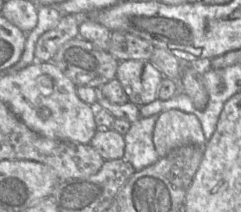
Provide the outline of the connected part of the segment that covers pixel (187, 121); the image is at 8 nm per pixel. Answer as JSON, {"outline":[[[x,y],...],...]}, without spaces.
{"outline":[[[169,109],[161,112],[157,118],[153,131],[153,143],[161,158],[185,145],[197,145],[204,150],[207,141],[201,123],[195,115]]]}

